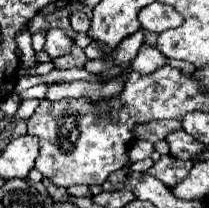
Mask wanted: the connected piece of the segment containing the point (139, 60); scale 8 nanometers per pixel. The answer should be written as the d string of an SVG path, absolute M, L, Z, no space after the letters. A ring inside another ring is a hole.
M142 44L140 50L138 50L138 56L134 58L134 62L113 79L132 71L140 72L140 74L150 74L152 70L156 70L156 68L160 68L164 64L166 64L166 58L164 58L164 54L156 46Z

